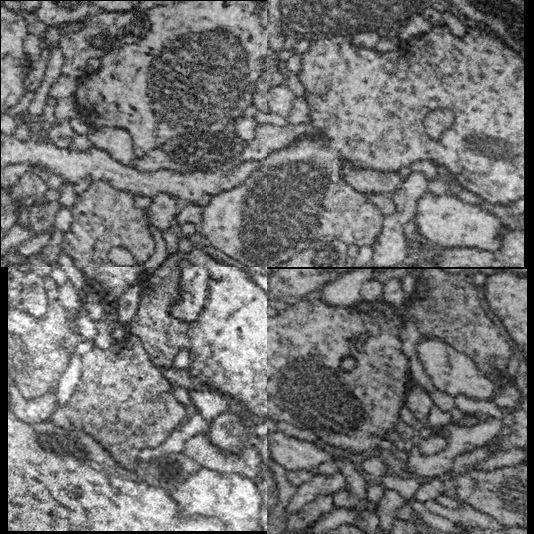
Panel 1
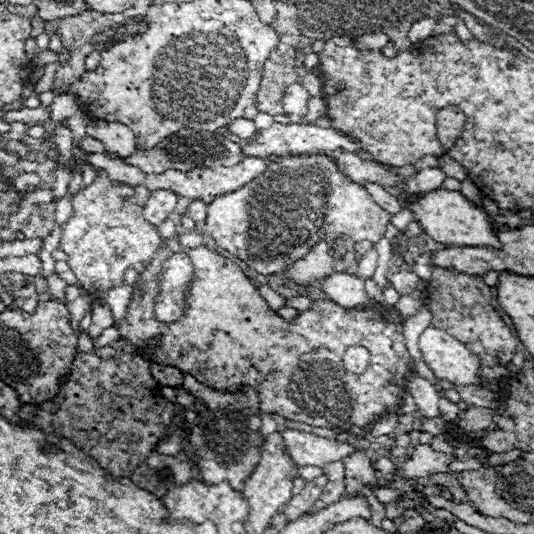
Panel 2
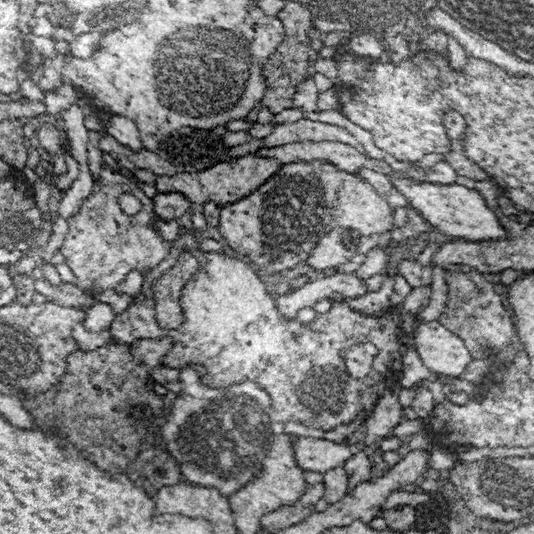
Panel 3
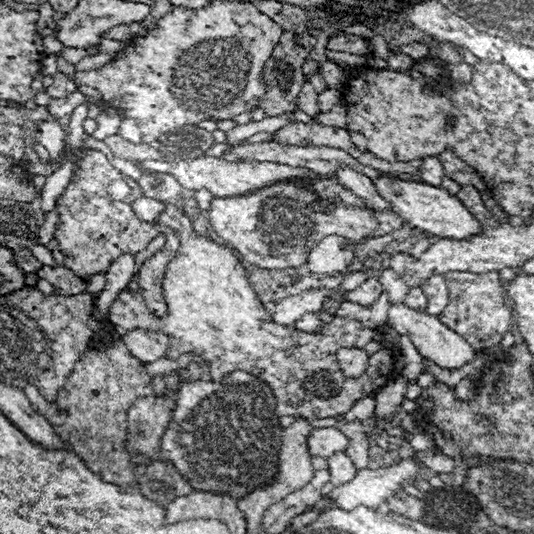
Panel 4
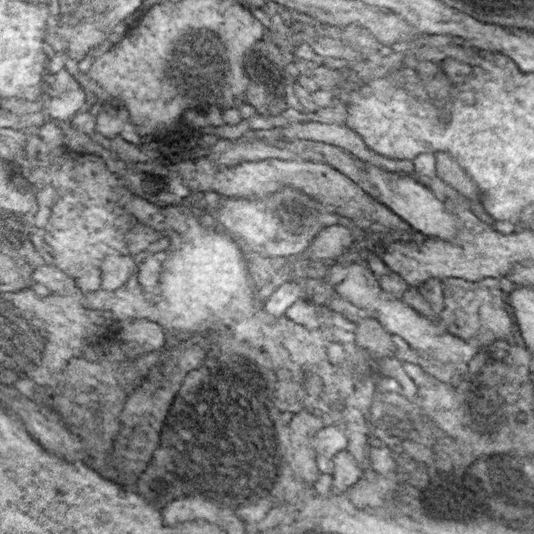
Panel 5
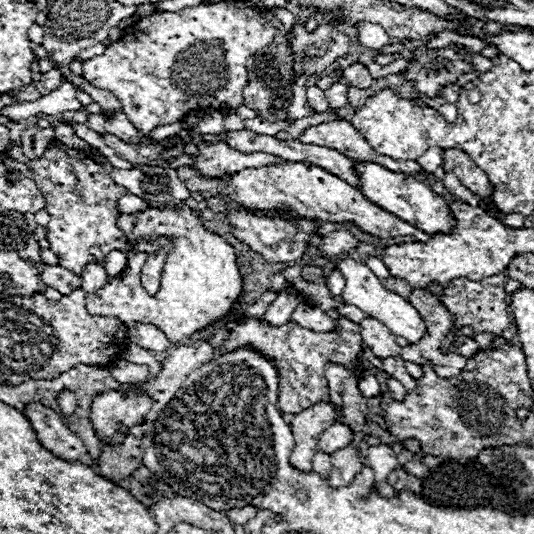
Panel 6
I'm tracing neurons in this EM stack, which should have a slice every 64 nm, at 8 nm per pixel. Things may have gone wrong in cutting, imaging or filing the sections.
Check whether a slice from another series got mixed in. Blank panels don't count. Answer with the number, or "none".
none

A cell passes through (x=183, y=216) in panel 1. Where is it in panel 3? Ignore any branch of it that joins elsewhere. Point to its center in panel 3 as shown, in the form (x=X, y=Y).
(x=212, y=212)

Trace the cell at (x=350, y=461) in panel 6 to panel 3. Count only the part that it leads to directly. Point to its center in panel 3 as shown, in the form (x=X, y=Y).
(x=336, y=482)

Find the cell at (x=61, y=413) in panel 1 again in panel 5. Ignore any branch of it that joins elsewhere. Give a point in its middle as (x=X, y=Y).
(x=97, y=377)

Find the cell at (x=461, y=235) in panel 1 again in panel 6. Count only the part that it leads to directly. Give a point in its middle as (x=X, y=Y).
(x=414, y=202)

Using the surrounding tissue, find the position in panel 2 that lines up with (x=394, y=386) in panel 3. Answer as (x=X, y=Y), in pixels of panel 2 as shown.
(x=393, y=385)

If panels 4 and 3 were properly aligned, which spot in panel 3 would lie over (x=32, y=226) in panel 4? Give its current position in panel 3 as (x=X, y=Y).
(x=36, y=236)

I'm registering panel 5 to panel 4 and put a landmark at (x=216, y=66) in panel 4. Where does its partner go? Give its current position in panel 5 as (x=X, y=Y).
(x=201, y=56)

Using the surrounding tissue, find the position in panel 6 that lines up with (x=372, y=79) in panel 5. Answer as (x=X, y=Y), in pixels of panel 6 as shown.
(x=382, y=76)

